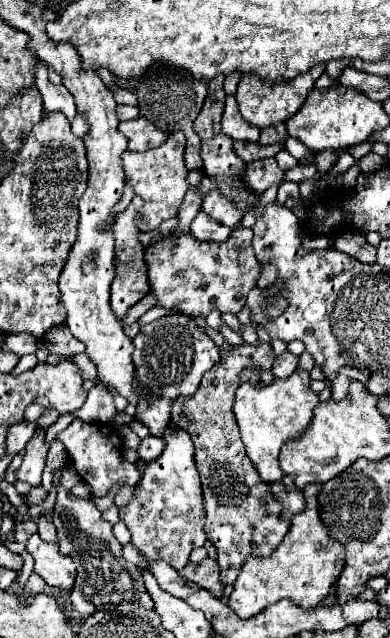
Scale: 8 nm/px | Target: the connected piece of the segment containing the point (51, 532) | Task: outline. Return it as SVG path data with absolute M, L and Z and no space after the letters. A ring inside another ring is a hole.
M41 517L39 521L37 521L37 525L39 525L39 537L41 539L45 539L45 541L51 541L51 543L55 543L57 539L57 531L55 531L55 525L51 523L51 521L47 521L45 517Z

